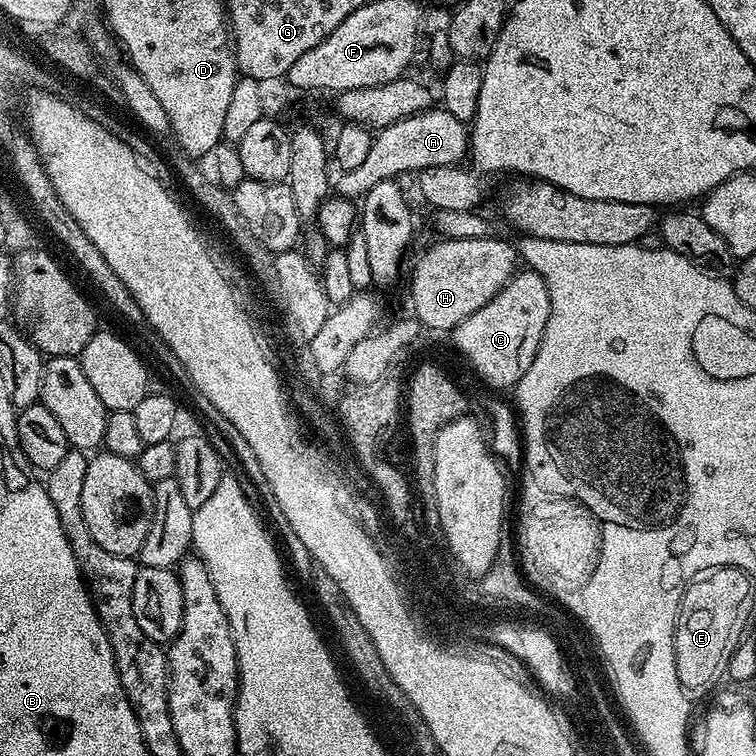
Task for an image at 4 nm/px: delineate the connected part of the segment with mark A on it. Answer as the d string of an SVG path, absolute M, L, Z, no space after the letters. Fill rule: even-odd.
M443 106L427 108L425 112L418 113L417 116L407 116L390 126L379 129L372 137L372 145L366 153L366 158L356 169L349 172L341 171L340 177L335 177L334 192L341 198L362 198L374 186L383 180L400 178L403 172L413 172L419 174L427 172L432 167L451 168L459 165L460 160L468 152L468 128L469 125L463 120L454 118Z

